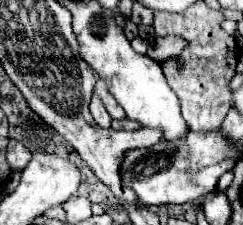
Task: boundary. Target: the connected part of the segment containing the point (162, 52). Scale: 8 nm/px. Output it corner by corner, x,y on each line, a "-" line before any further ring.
166,36
166,38
155,38
149,43
147,55
158,62
176,56
182,52
182,48
186,46
186,40
176,38
176,36

